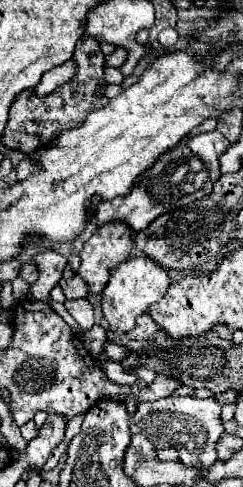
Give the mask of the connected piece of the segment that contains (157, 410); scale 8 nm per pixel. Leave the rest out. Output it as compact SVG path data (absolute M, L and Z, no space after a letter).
M169 397L153 403L139 403L133 421L139 429L145 429L149 437L161 439L161 443L175 447L181 463L201 463L201 467L211 467L217 461L215 445L225 427L221 421L221 405L213 403L213 399Z

